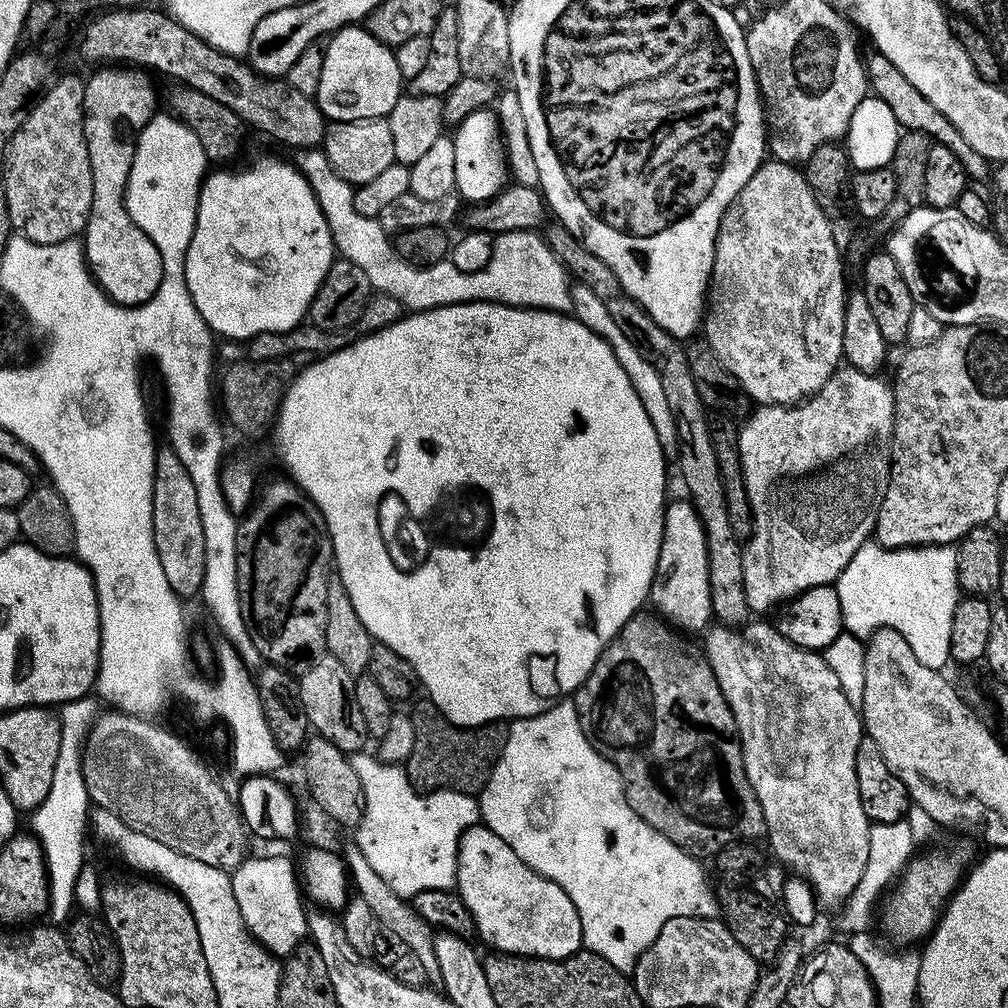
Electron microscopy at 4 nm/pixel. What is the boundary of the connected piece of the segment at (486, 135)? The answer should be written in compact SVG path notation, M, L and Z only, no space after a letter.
M487 107L466 114L466 118L455 125L451 137L454 142L454 178L458 196L460 192L461 198L468 200L469 205L482 204L497 196L505 187L510 173L508 158L504 154L504 137L500 134L500 121L496 119L495 111Z

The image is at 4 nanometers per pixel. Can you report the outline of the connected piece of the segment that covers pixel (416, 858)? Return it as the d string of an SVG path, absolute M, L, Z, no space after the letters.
M371 751L353 752L349 755L348 761L350 766L354 766L354 774L358 774L358 778L362 782L362 794L364 795L364 813L359 824L354 829L354 843L362 850L362 854L366 854L366 862L370 862L370 866L378 873L378 878L382 878L382 882L386 882L386 886L390 886L390 890L394 890L397 894L405 898L411 898L425 892L426 890L452 890L456 886L456 859L458 858L458 846L462 834L468 828L475 828L481 823L480 806L475 796L467 796L461 792L451 792L445 788L441 788L439 792L423 792L410 782L407 767L400 764L384 764L378 760Z

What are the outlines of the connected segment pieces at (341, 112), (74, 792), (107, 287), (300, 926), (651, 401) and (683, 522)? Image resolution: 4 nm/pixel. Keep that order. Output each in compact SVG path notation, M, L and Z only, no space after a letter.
M364 26L339 28L331 33L328 42L324 48L322 78L318 78L318 90L314 97L320 111L332 122L387 117L394 102L398 102L402 95L395 51L378 42L378 38L371 36Z
M95 695L83 696L81 700L70 700L66 704L59 705L60 729L62 730L62 742L58 746L58 762L54 762L54 782L50 782L50 794L31 813L31 831L40 841L40 849L44 852L44 864L48 868L48 911L47 919L53 925L60 926L73 915L76 904L76 879L81 868L86 863L84 857L84 824L90 820L90 797L88 787L84 781L84 740L88 737L88 731L92 728L98 715Z
M104 66L93 72L96 73L92 77L89 75L84 81L84 133L86 150L90 150L90 174L94 174L94 202L82 233L84 256L96 284L115 304L145 304L156 293L164 277L164 256L158 254L158 246L150 242L148 235L136 225L134 218L130 218L130 210L126 210L124 195L136 145L131 139L120 140L120 127L123 124L133 130L146 127L157 111L156 92L152 89L151 82L144 77L147 75L132 66Z
M256 856L245 859L231 873L234 898L237 899L238 910L244 925L251 933L253 940L259 941L273 956L287 958L298 945L305 943L308 936L308 912L300 901L302 884L298 879L298 868L291 864L284 856Z
M579 282L572 284L570 312L578 322L582 322L582 326L594 330L594 334L602 337L610 346L610 350L614 350L614 358L618 358L618 366L622 366L622 370L626 370L626 378L630 378L630 386L634 386L643 408L646 409L647 417L654 425L654 434L658 434L658 442L662 446L665 457L675 457L678 434L674 430L674 414L670 411L662 381L658 378L658 370L654 370L654 366L650 366L650 362L646 362L646 358L642 358L642 354L638 354L638 346L634 346L634 342L630 338L626 338L626 334L622 334L622 330L615 324L614 318L610 318L610 310L606 310L605 304L590 291L590 286Z
M686 498L669 501L665 505L662 545L659 546L649 599L658 608L656 610L679 629L703 631L711 623L713 615L705 530L696 508Z

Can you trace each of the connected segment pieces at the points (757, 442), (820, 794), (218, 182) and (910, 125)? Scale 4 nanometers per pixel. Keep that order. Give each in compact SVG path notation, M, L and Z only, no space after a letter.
M851 366L837 368L831 378L821 388L799 404L766 404L756 406L743 417L739 425L736 445L740 451L740 469L746 486L748 501L752 507L750 535L743 545L742 578L746 590L746 602L753 613L768 612L772 607L783 605L795 600L812 587L835 585L836 580L846 570L850 558L858 554L863 544L869 543L870 537L876 531L878 510L882 506L882 498L888 489L888 475L892 469L892 431L894 430L894 394L892 384L883 380L883 375L869 374Z
M771 623L751 624L743 630L709 627L702 651L736 719L746 778L750 778L768 827L766 841L786 867L793 868L799 879L811 884L823 907L825 904L836 910L858 886L870 854L870 821L858 798L858 778L854 770L854 754L858 754L858 742L865 735L862 716L857 708L850 706L846 694L842 694L838 677L819 651L799 648Z
M260 156L253 164L246 165L241 172L212 170L205 175L196 207L194 238L190 238L190 250L186 250L184 255L184 273L186 274L186 286L190 290L190 298L194 298L194 306L198 306L198 314L202 314L202 318L210 325L217 337L225 336L223 339L228 342L247 342L258 334L286 333L297 327L307 317L310 302L322 278L326 278L326 270L332 265L333 259L334 245L328 217L320 209L320 203L312 187L308 185L308 179L300 173L295 163L288 161L287 164L286 161L279 160L276 156Z
M872 50L863 57L864 72L868 75L868 86L871 95L886 102L890 106L890 110L894 112L894 118L897 120L901 129L909 132L921 132L926 134L929 140L946 146L958 158L958 162L965 168L965 174L973 181L987 181L990 176L989 165L982 158L982 154L978 154L966 142L966 138L962 138L962 134L958 134L958 130L946 118L946 114L942 114L942 110L938 110L938 106L932 105L926 98L922 98L922 94L918 94L918 90L914 90L914 86L910 86L906 74L902 74L902 70L898 70L898 66L894 66L894 62L890 62L890 58L886 58L881 52Z

